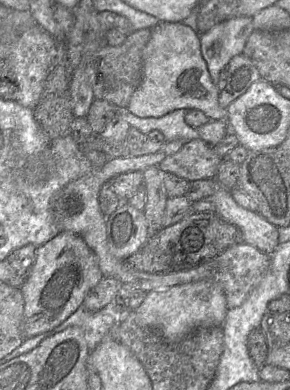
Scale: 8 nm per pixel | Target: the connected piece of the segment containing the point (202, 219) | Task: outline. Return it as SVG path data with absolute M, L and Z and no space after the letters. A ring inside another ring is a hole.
M190 211L181 220L152 232L147 241L125 263L141 272L169 274L187 270L213 259L227 248L242 242L239 229L216 212Z

